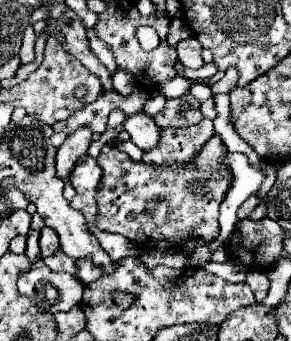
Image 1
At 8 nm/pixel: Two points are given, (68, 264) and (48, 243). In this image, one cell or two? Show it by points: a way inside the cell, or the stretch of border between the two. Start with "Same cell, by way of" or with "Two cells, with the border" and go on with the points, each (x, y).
Two cells, with the border (44, 259), (46, 257), (52, 256), (55, 253), (55, 250), (60, 249)

